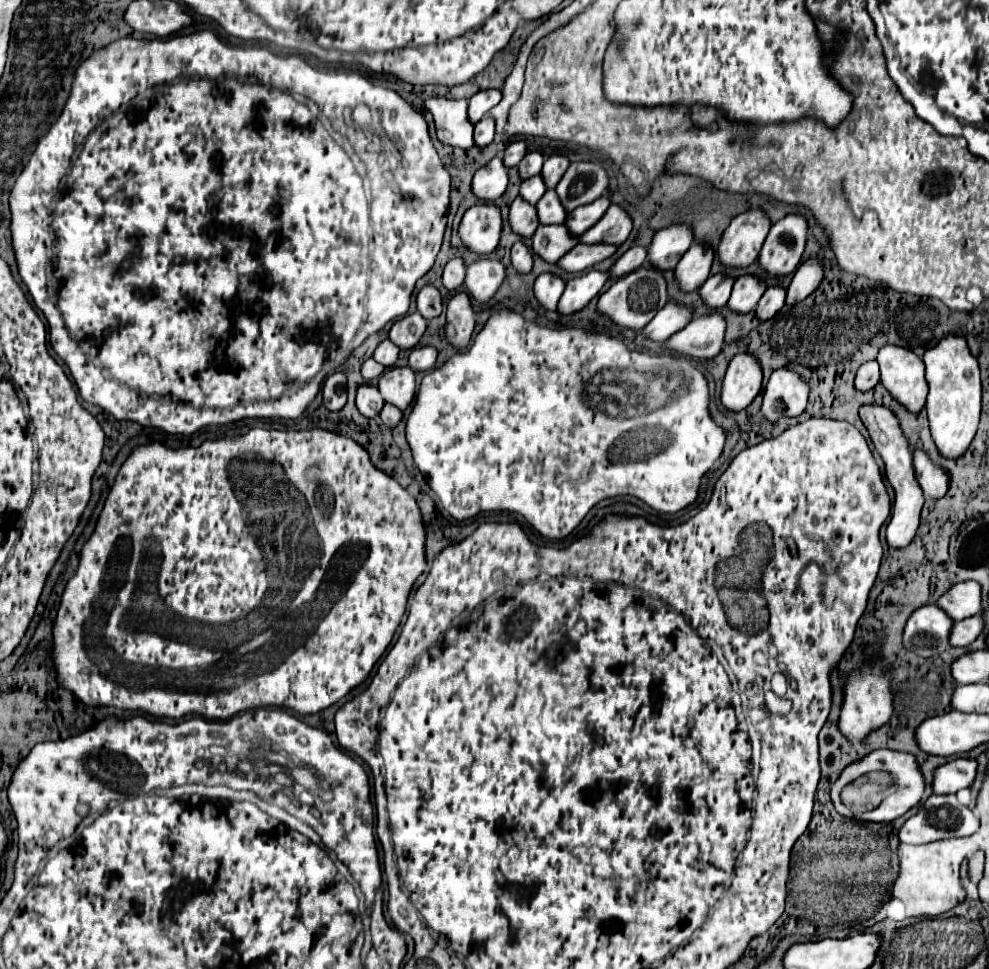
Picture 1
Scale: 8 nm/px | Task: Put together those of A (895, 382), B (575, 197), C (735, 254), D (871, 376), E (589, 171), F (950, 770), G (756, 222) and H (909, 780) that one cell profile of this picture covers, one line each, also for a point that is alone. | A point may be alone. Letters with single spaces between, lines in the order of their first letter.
A
B E
C G
D
F
H

